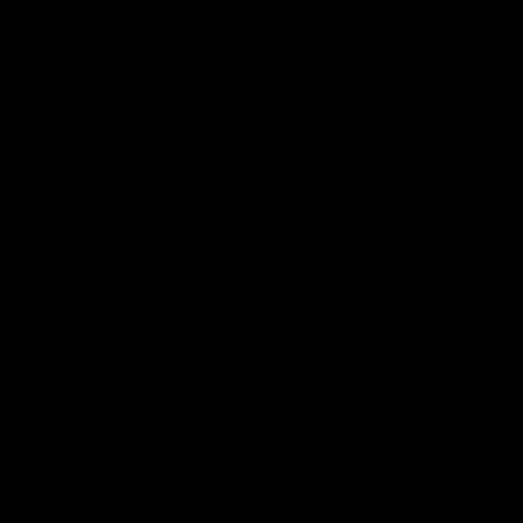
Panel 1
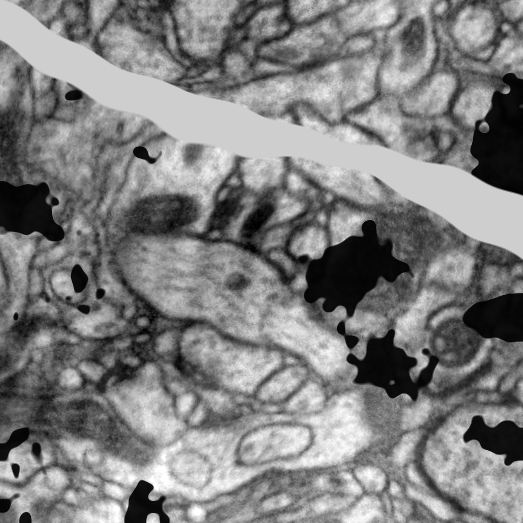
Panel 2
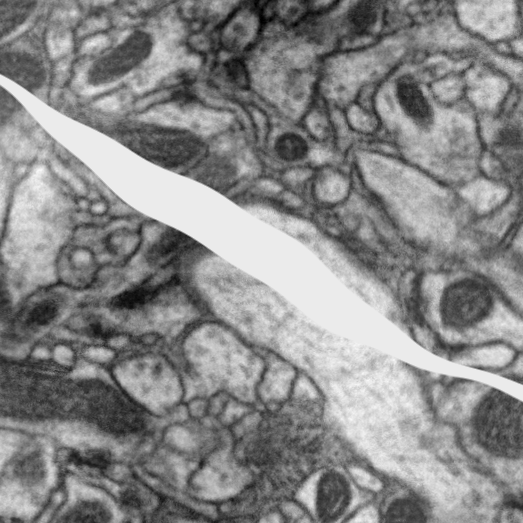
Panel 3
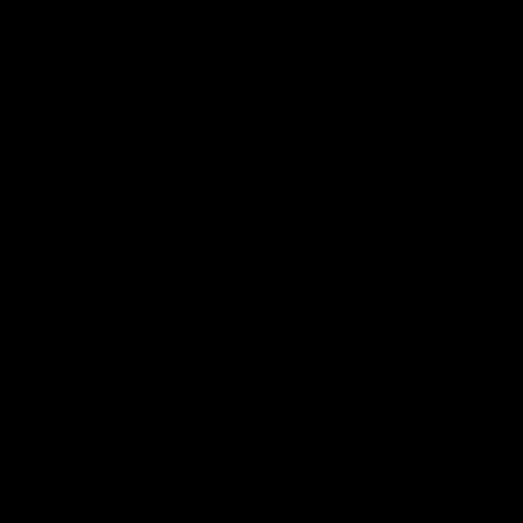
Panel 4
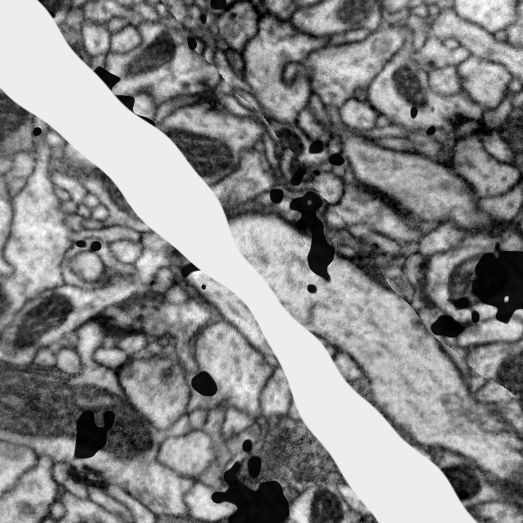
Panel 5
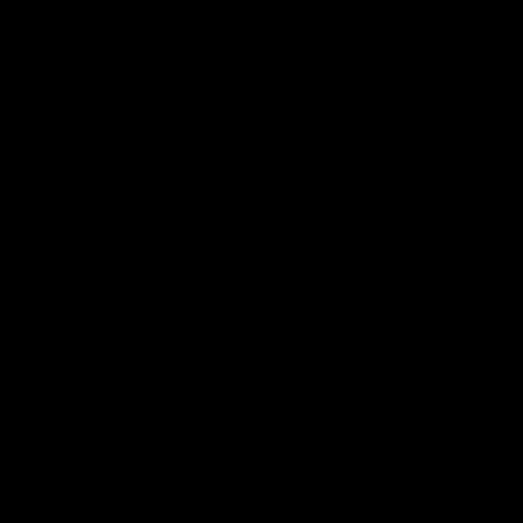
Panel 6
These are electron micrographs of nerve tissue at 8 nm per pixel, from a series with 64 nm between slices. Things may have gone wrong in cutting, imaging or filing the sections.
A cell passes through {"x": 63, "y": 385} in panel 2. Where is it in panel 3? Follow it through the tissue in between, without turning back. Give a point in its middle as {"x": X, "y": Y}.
{"x": 64, "y": 354}

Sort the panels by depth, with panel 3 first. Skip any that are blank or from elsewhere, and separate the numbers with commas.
3, 5, 2

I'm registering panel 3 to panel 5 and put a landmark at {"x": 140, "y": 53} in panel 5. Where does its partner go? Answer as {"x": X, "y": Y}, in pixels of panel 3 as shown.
{"x": 110, "y": 57}

